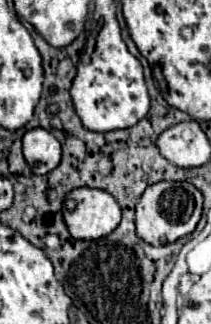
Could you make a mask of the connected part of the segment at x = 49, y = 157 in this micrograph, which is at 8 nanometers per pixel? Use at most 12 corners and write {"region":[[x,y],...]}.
{"region":[[44,128],[28,130],[22,152],[34,174],[60,164],[60,142]]}

